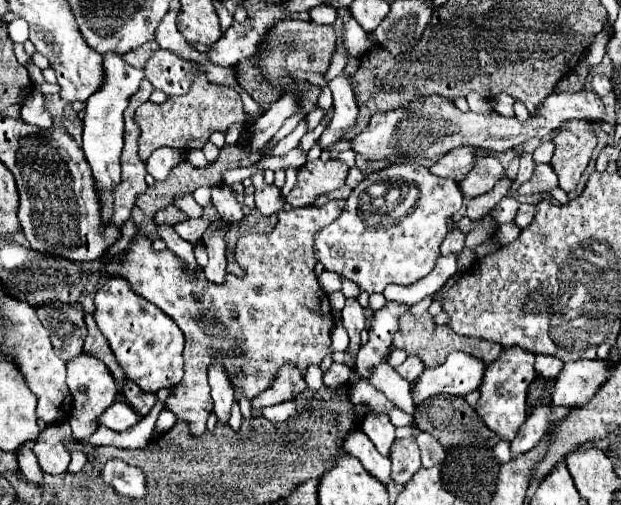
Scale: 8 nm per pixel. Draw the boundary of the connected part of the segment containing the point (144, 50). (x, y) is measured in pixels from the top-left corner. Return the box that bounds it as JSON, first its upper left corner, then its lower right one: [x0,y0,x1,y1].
[124,41,160,69]

